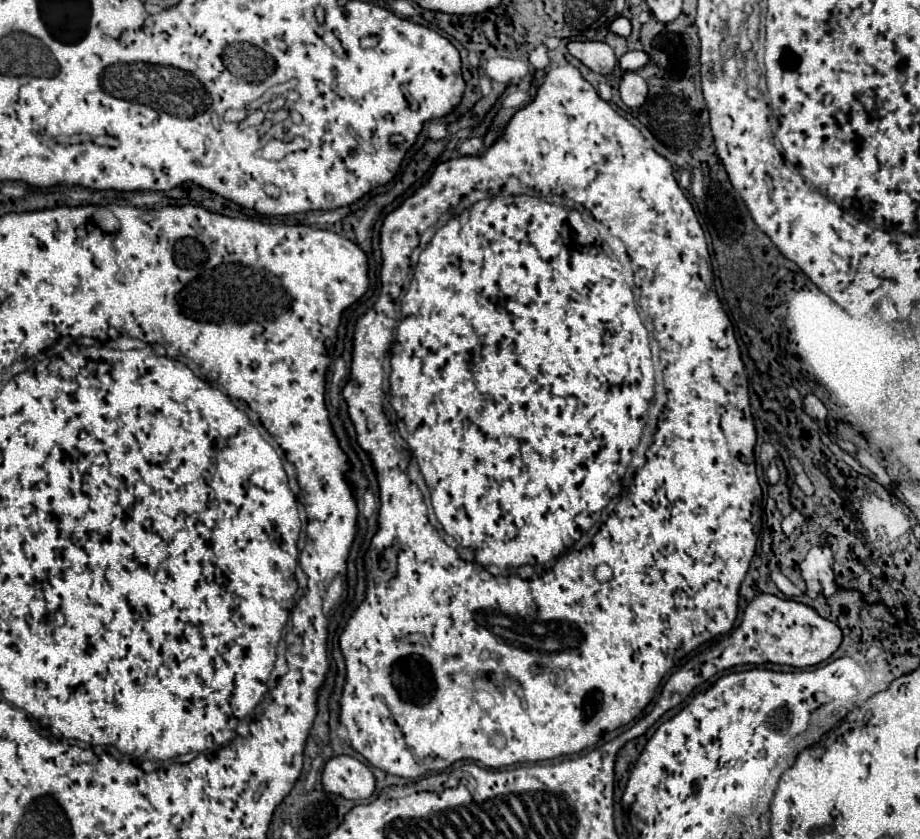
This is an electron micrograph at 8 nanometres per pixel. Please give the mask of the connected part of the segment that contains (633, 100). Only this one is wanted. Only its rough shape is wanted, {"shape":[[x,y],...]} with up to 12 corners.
{"shape":[[627,72],[621,80],[621,100],[641,108],[647,84],[639,74]]}

